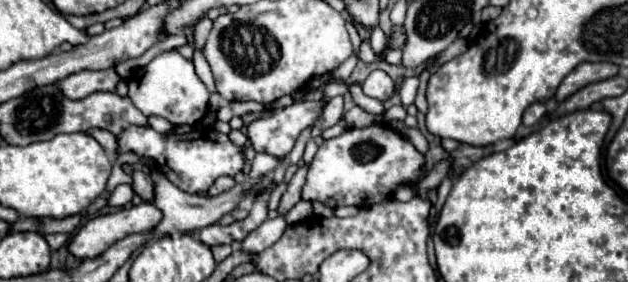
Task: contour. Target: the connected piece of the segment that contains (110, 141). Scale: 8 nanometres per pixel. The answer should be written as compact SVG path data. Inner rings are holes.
M91 129L91 131L89 131L89 135L93 135L93 137L99 141L99 145L101 145L107 153L117 153L117 151L119 151L119 149L117 149L117 137L115 137L113 133Z

